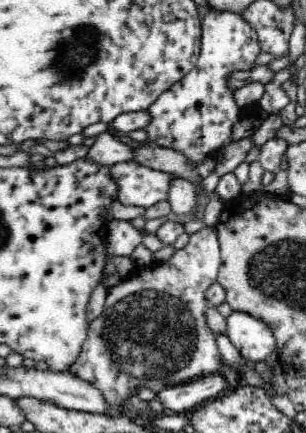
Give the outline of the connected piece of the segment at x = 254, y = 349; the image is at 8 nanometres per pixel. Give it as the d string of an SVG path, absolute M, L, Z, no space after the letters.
M233 311L226 319L226 327L226 336L246 360L266 361L277 350L275 336L263 320Z

